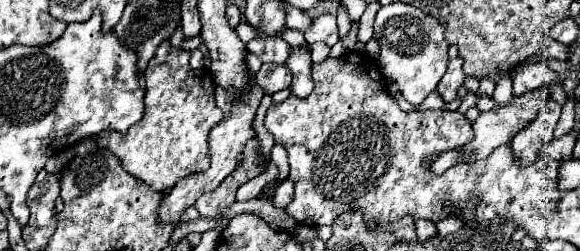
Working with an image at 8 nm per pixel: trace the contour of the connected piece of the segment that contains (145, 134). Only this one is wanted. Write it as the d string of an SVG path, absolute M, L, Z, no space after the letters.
M164 41L144 71L144 117L126 135L116 131L96 135L100 149L112 151L130 175L160 193L170 191L186 175L208 169L208 133L222 119L214 101L214 79L206 71L190 67L188 51L168 51L168 47L172 47L170 41Z

